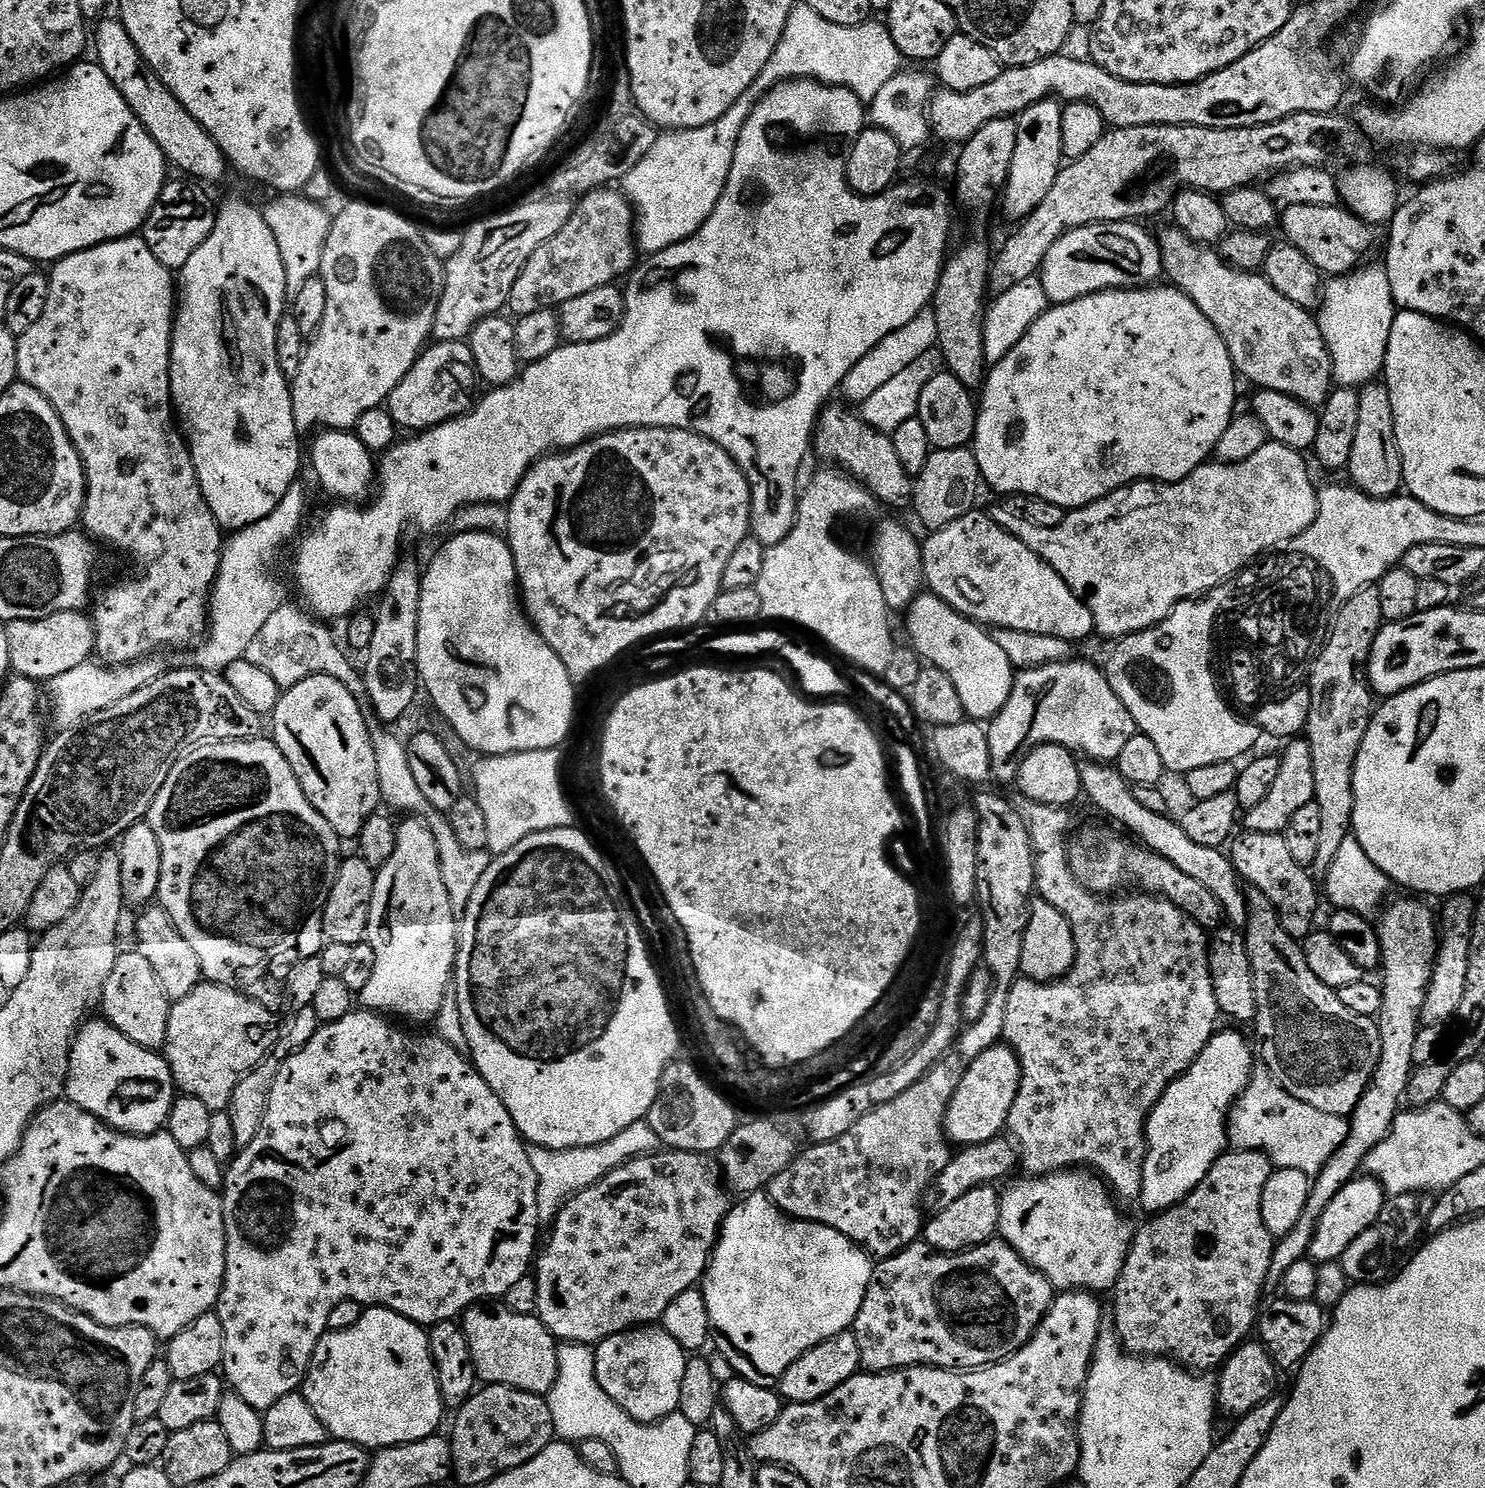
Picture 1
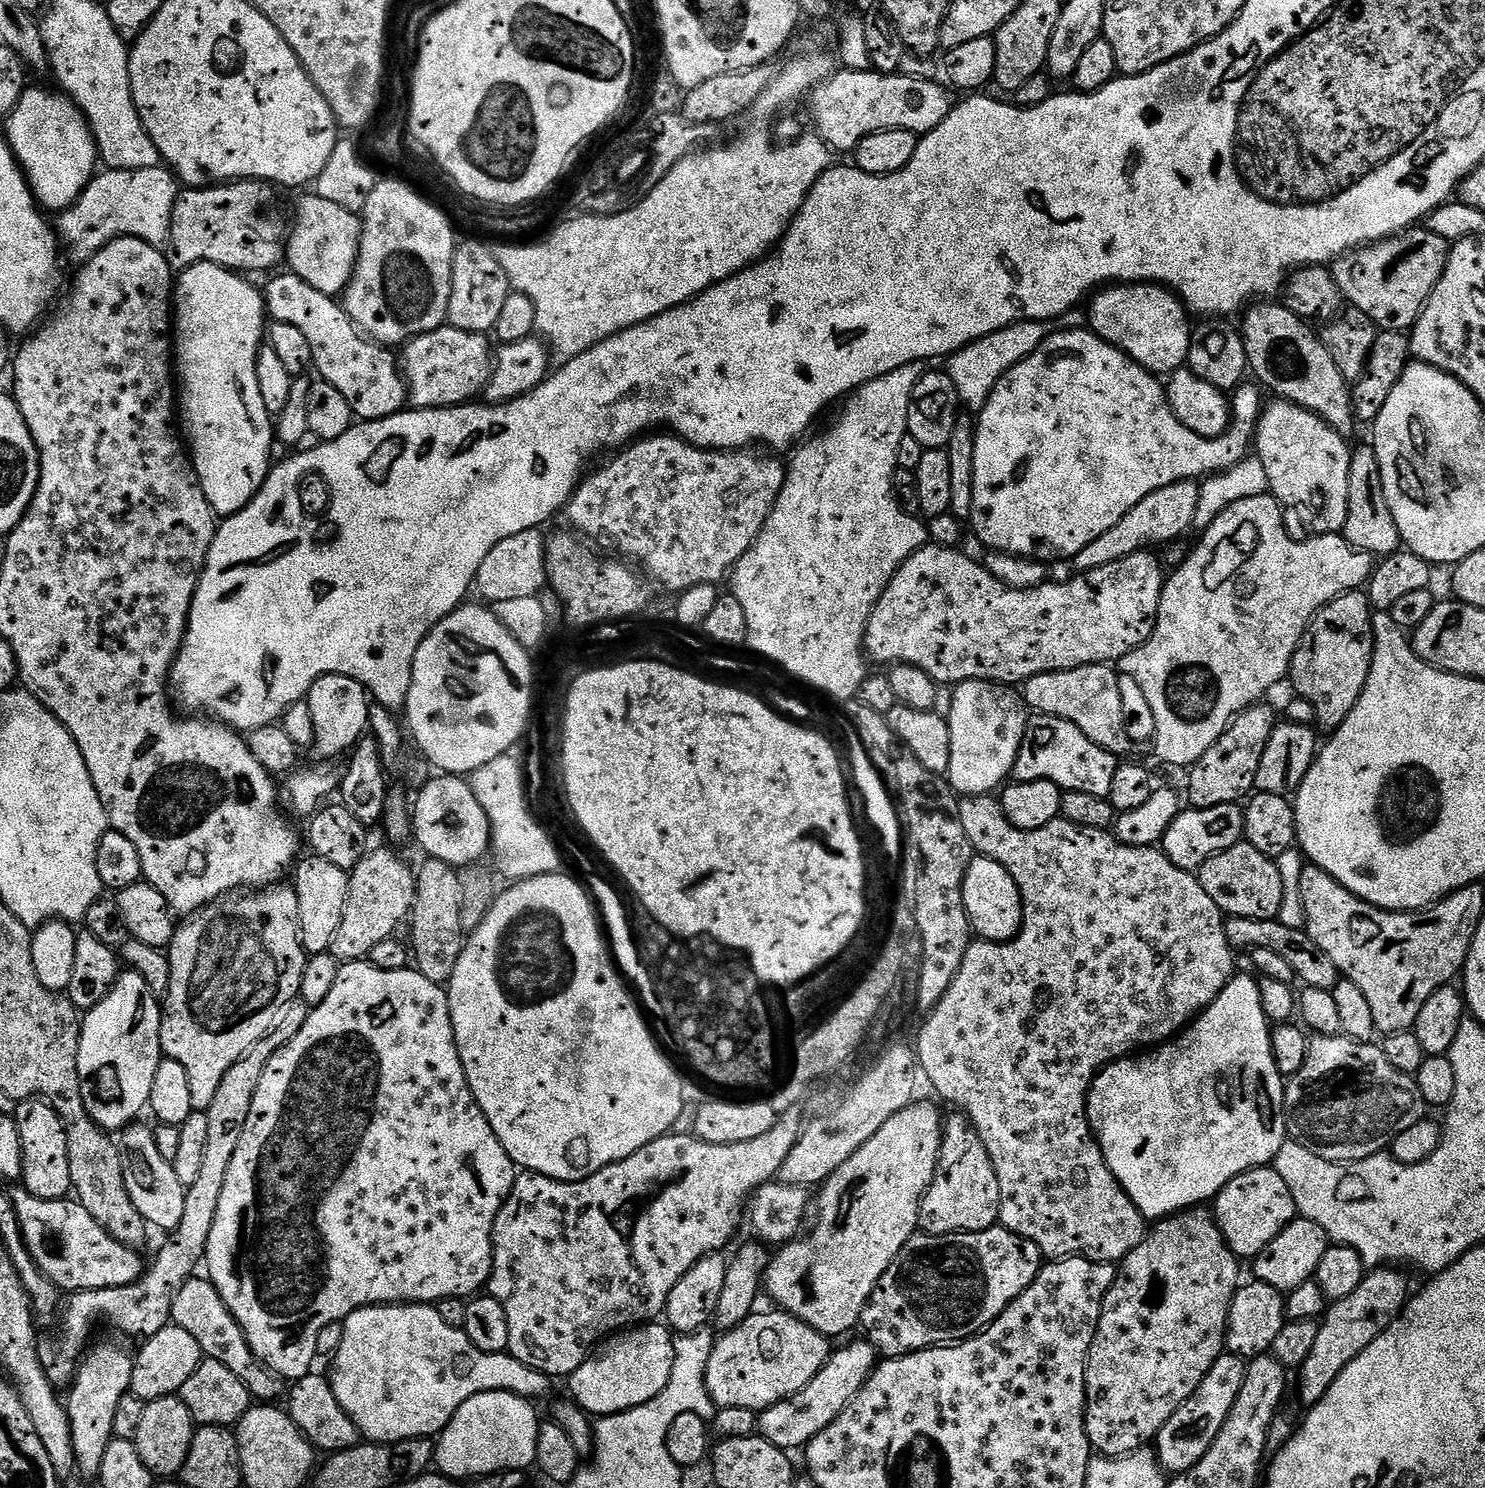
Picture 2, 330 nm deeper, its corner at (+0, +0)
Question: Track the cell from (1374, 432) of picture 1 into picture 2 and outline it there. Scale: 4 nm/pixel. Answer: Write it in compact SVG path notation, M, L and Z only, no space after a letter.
M1364 442L1360 449L1357 447L1352 453L1350 498L1342 535L1349 546L1357 548L1359 552L1369 552L1373 558L1391 556L1402 548L1398 526L1394 526L1394 514L1390 514L1390 506L1386 506L1386 490L1382 490L1382 470L1378 466L1375 450L1368 442Z

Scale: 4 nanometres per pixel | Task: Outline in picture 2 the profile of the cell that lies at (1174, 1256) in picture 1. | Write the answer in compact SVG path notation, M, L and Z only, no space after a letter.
M1197 1206L1185 1208L1183 1212L1175 1213L1157 1223L1156 1228L1145 1235L1144 1240L1124 1260L1119 1261L1116 1281L1110 1286L1110 1290L1104 1296L1102 1310L1098 1318L1098 1326L1094 1334L1094 1342L1090 1346L1090 1354L1086 1362L1086 1398L1088 1405L1084 1407L1084 1429L1090 1438L1093 1449L1101 1456L1129 1456L1137 1452L1139 1448L1149 1447L1150 1442L1155 1441L1156 1436L1174 1418L1174 1410L1198 1390L1202 1378L1210 1374L1210 1366L1218 1362L1218 1358L1225 1355L1226 1330L1228 1329L1228 1315L1232 1299L1238 1285L1241 1283L1241 1261L1230 1250L1230 1246L1224 1241L1222 1230L1216 1224L1216 1217L1207 1207Z

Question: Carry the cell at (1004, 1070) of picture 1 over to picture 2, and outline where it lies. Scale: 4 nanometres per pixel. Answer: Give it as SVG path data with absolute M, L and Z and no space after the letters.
M917 1099L908 1104L870 1142L866 1142L834 1174L830 1174L819 1185L814 1196L814 1216L812 1232L803 1234L783 1245L780 1252L768 1262L768 1272L764 1275L766 1292L777 1300L783 1311L797 1316L802 1322L814 1326L823 1336L835 1338L843 1332L855 1329L860 1315L874 1294L874 1286L886 1270L898 1258L910 1237L917 1235L920 1227L920 1203L936 1173L940 1147L944 1137L945 1117L928 1100Z

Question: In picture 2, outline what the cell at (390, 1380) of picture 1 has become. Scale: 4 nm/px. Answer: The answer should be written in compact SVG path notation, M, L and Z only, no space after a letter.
M381 1304L351 1312L343 1321L342 1346L331 1361L330 1379L334 1398L350 1414L361 1437L374 1444L393 1444L410 1438L439 1437L454 1418L458 1406L474 1394L513 1392L525 1398L537 1398L548 1392L549 1377L534 1370L508 1352L486 1354L470 1342L463 1328L448 1325L430 1304Z

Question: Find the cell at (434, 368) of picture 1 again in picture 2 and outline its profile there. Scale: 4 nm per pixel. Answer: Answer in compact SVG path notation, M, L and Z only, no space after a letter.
M291 274L276 276L269 282L268 288L263 289L266 312L275 322L290 322L310 341L310 346L314 349L314 372L317 372L319 379L323 383L334 386L346 402L350 402L350 410L357 421L365 420L385 420L395 414L395 412L405 411L409 403L408 385L404 382L404 373L398 363L398 356L395 351L389 350L385 345L375 343L368 339L363 332L357 328L350 318L348 311L344 309L343 303L337 297L322 294L322 290L314 290L310 282Z

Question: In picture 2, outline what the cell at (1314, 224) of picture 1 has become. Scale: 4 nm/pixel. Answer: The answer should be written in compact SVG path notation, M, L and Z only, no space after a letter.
M1413 226L1396 233L1395 236L1387 236L1385 240L1378 240L1345 252L1331 265L1332 276L1338 282L1341 297L1351 307L1362 310L1362 314L1366 314L1366 318L1370 318L1377 329L1407 333L1416 325L1420 311L1424 309L1424 304L1430 298L1434 286L1438 286L1446 270L1449 251L1450 242L1446 238L1438 238L1438 234L1434 234L1426 226Z

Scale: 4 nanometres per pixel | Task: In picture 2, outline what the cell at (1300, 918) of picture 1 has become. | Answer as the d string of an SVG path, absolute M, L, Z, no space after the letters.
M1247 842L1230 846L1230 850L1222 850L1209 858L1198 875L1202 882L1202 890L1214 898L1225 917L1258 918L1259 920L1277 919L1282 910L1282 874L1278 874L1276 861L1266 854L1254 850Z

